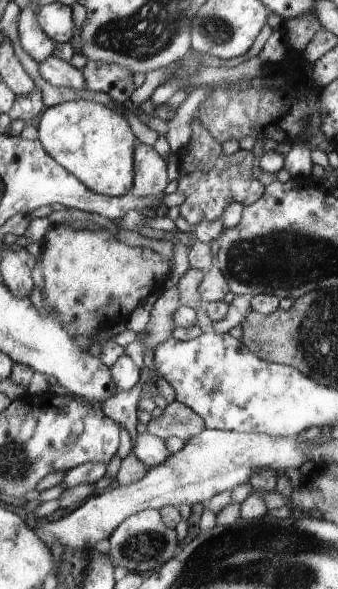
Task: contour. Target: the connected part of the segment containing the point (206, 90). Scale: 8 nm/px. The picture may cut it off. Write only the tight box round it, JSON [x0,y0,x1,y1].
[166,86,214,154]

